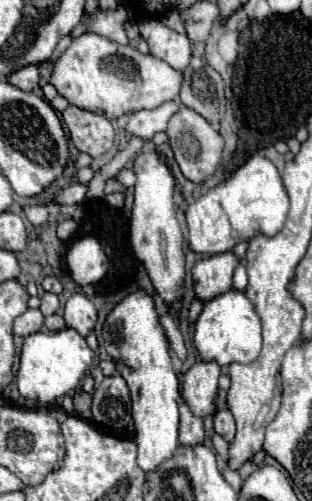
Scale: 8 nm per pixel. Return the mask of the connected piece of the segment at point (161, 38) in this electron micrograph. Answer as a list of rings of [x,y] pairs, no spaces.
[[[147,19],[139,23],[141,37],[149,43],[149,51],[153,57],[163,59],[175,69],[185,69],[191,61],[189,39],[183,33],[177,33],[165,27],[157,19]]]

